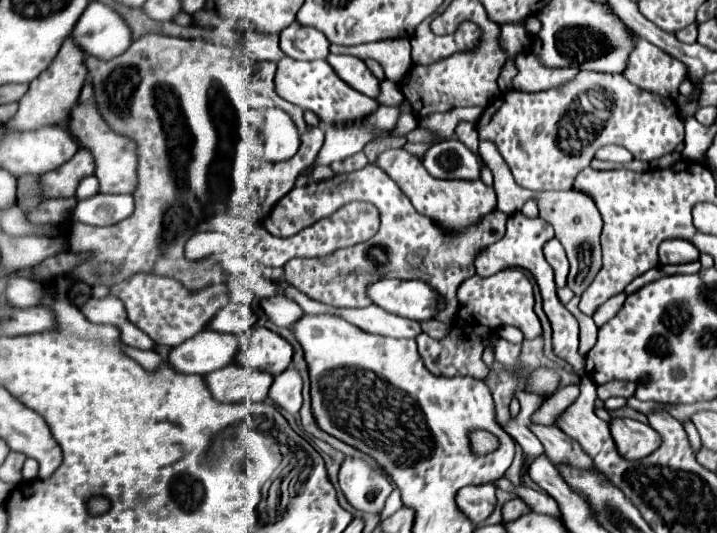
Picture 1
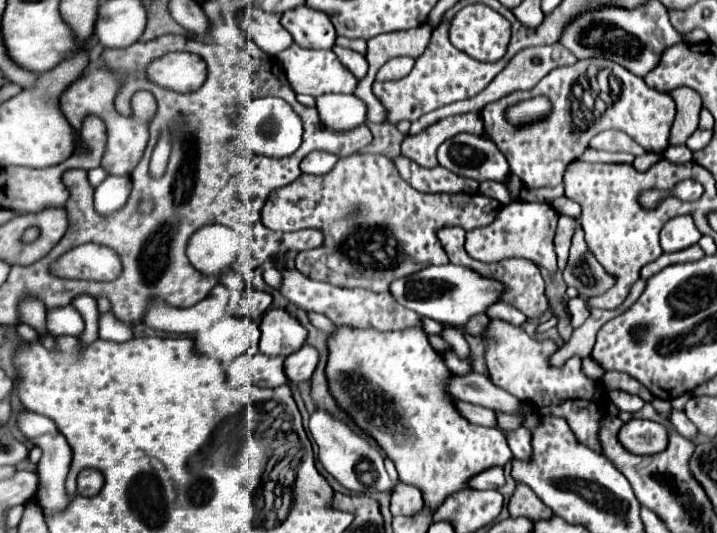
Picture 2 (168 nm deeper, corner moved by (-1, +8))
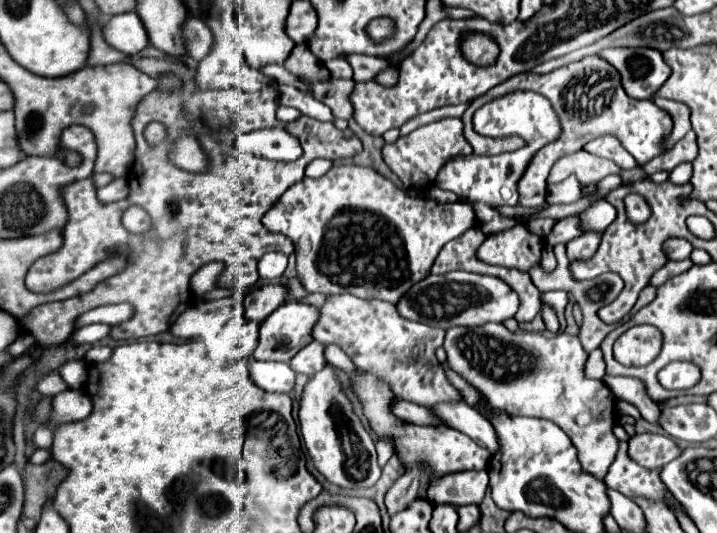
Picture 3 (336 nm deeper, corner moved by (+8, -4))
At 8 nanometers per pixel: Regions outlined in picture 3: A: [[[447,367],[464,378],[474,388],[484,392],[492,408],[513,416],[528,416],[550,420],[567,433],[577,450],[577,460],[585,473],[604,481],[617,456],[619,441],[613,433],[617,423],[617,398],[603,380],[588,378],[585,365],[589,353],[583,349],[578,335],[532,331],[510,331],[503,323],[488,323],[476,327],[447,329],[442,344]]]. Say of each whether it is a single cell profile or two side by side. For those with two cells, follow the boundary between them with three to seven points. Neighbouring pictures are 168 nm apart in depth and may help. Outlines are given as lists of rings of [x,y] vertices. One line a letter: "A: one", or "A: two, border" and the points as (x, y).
A: one

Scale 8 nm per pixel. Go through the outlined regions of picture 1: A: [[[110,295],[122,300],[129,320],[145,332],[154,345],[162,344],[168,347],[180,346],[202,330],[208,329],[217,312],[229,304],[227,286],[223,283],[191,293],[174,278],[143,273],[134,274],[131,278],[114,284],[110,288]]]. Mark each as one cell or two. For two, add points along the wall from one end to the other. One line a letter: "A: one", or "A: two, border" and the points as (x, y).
A: one

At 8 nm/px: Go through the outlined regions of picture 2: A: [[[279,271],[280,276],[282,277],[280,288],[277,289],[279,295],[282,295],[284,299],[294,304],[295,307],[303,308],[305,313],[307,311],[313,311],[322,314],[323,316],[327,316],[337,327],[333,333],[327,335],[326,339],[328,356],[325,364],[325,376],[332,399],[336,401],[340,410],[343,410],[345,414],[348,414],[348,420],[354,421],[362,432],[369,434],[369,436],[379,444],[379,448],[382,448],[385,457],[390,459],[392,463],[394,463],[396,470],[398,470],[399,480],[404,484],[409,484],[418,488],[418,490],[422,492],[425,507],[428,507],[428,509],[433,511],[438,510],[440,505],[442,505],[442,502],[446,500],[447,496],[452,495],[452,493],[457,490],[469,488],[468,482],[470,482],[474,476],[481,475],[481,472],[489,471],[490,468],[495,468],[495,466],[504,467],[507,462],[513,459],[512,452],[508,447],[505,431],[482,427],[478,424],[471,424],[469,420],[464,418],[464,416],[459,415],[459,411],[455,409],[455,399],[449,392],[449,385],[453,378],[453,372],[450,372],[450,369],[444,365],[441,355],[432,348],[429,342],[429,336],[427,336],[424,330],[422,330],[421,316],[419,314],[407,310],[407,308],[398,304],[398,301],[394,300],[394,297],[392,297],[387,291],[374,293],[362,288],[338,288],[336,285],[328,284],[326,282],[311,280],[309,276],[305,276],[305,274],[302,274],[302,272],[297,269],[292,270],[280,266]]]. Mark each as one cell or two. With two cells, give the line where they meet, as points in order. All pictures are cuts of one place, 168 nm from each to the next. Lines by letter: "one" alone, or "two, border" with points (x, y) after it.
A: two, border (336, 326), (370, 326), (378, 330), (420, 327)

